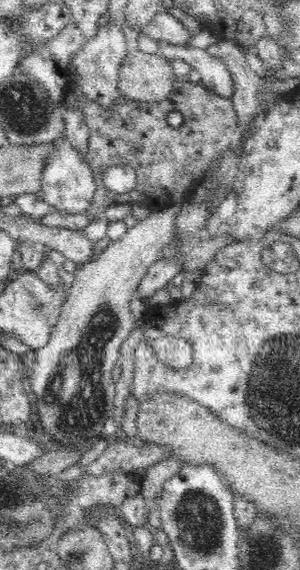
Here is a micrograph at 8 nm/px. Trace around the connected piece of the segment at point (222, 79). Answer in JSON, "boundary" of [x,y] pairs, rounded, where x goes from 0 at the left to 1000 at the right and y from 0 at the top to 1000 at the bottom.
{"boundary":[[[527,75],[530,95],[560,104],[613,105],[650,121],[670,135],[670,146],[697,161],[713,161],[743,172],[777,168],[777,132],[757,114],[727,100],[703,98],[687,86],[653,86],[620,79]]]}

